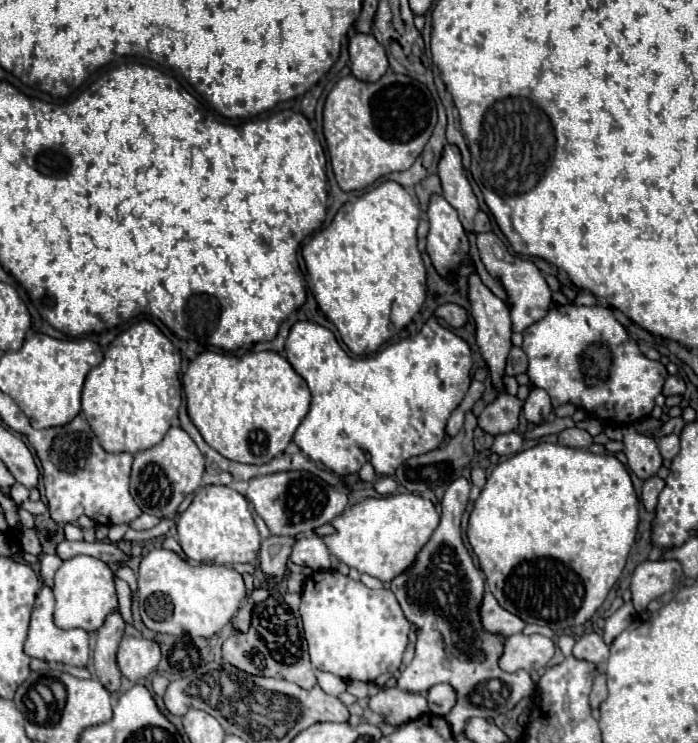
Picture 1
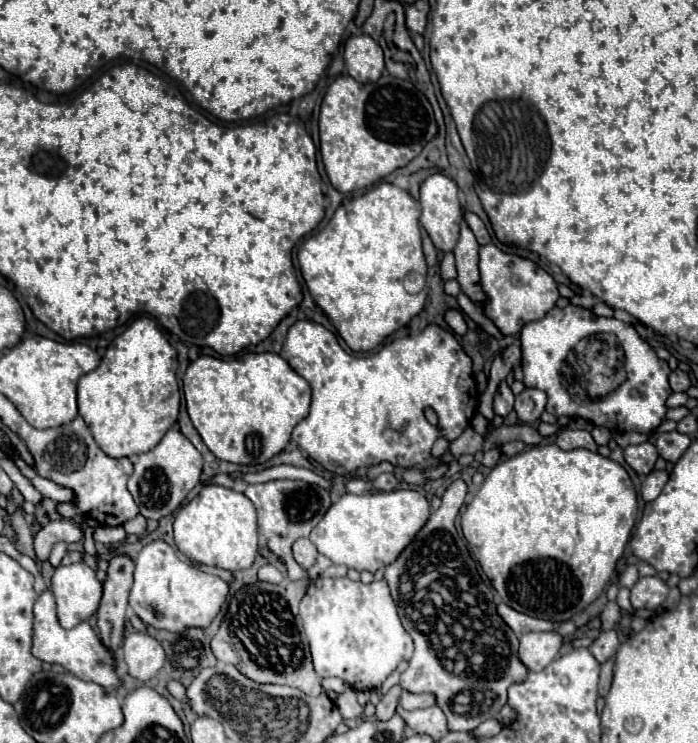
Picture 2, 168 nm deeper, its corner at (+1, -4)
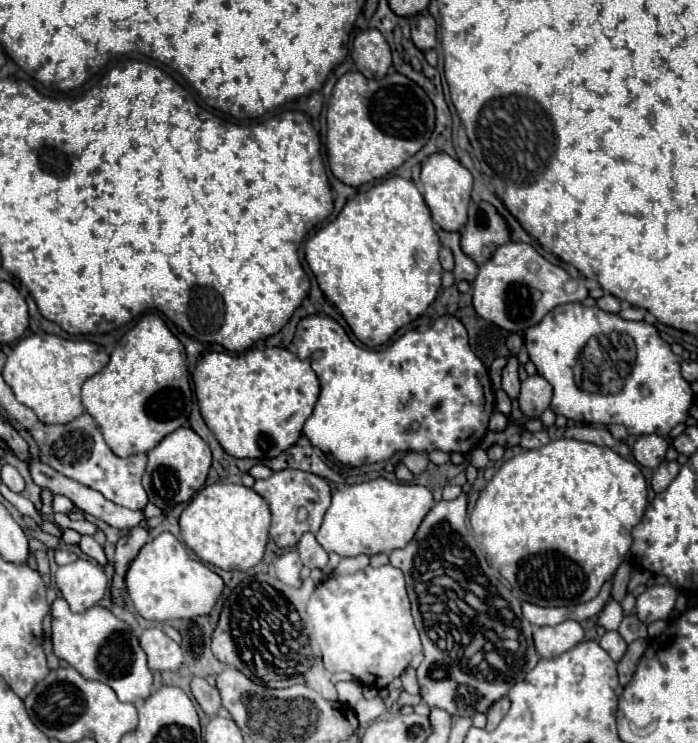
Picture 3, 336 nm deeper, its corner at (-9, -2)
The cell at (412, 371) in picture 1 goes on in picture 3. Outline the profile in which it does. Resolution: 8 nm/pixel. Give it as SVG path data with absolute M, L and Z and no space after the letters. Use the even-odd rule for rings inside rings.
M327 315L303 317L293 339L297 357L309 361L321 383L319 401L311 417L303 425L303 435L313 447L335 457L343 465L365 465L387 461L395 453L433 449L447 453L469 453L481 445L487 435L487 423L495 409L495 393L489 381L487 367L471 351L463 323L453 315L439 317L431 329L421 333L412 329L399 339L376 350L357 347L345 329Z

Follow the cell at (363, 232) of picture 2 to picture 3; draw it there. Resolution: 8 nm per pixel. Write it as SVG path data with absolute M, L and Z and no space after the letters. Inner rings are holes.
M389 177L375 183L367 191L359 191L347 201L335 221L321 227L305 243L305 259L327 299L343 313L355 337L367 347L387 343L403 325L417 319L437 297L441 287L439 237L433 229L433 219L423 195L413 181Z

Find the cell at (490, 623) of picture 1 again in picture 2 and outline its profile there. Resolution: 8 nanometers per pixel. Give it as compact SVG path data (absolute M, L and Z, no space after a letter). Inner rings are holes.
M499 603L497 605L497 613L513 629L515 635L529 633L529 631L551 631L553 627L557 627L555 623L549 623L549 621L543 621L543 619L535 619L535 617L529 617L529 615L523 615L523 613L507 607L505 603Z

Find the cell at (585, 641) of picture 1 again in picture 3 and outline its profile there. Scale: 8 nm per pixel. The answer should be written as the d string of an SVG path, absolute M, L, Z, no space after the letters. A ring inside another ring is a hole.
M607 631L607 633L601 637L599 645L611 655L613 661L619 661L619 659L623 657L623 653L627 651L627 643L623 641L623 637L621 637L617 631Z

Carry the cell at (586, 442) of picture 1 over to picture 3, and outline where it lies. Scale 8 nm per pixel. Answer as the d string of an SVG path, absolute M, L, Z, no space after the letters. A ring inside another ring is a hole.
M571 427L565 429L565 437L573 437L577 441L587 441L587 443L595 443L595 445L605 445L605 447L617 447L617 441L613 439L613 435L605 429L605 427Z

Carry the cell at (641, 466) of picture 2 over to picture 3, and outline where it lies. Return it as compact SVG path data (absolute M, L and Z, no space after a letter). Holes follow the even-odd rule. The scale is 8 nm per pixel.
M645 435L639 437L633 445L633 457L637 464L643 467L659 467L659 463L665 459L667 441L659 435Z

